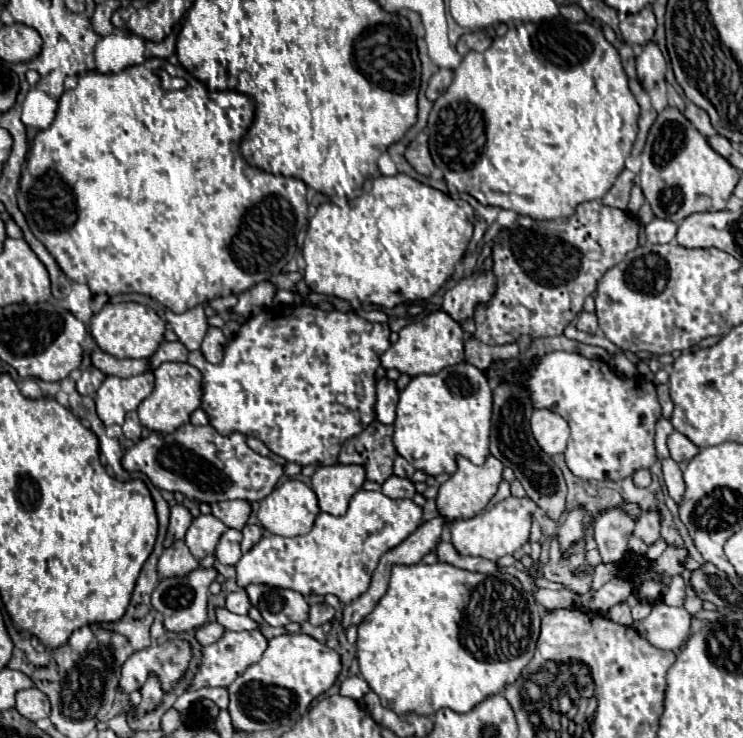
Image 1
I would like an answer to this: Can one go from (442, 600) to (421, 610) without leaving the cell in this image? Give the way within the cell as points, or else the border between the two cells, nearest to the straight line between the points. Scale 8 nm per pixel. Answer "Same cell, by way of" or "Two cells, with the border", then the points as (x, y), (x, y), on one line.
Same cell, by way of (432, 601)

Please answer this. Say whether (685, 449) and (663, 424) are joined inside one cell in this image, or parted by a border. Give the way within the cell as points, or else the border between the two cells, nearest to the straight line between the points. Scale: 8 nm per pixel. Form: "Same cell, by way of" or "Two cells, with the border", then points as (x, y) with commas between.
Two cells, with the border (670, 458), (667, 440), (668, 437), (675, 430)

